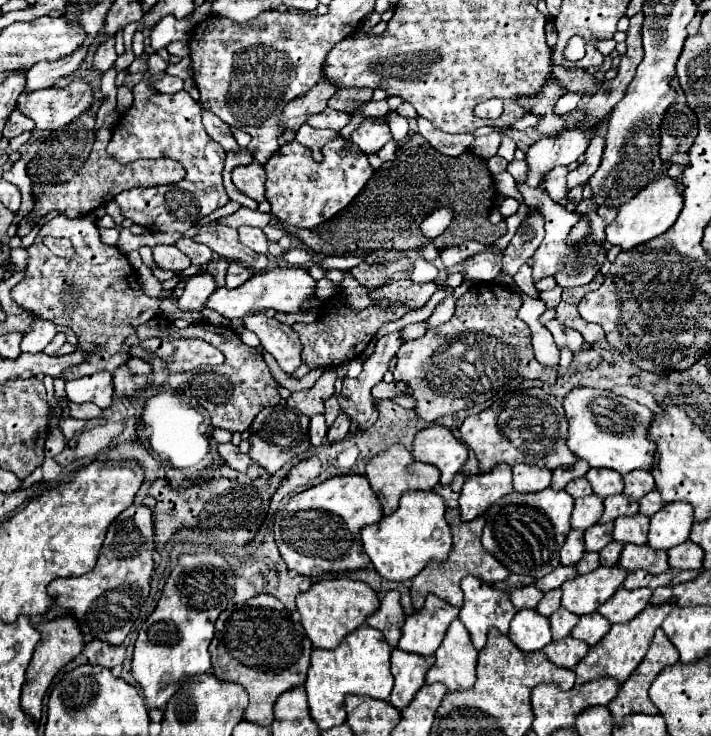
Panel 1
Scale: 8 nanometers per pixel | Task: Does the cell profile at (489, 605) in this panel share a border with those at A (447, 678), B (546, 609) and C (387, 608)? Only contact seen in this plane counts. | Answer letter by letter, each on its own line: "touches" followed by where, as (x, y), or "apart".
A: touches (469, 635)
B: apart
C: apart

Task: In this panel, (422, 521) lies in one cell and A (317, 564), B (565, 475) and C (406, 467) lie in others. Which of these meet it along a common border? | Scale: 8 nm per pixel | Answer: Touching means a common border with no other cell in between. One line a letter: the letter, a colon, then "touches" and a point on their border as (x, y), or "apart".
A: touches (361, 540)
B: apart
C: touches (402, 495)

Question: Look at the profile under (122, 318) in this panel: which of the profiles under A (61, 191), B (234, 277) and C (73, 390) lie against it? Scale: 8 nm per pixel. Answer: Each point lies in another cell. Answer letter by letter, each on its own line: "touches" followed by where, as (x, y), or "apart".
A: touches (76, 217)
B: apart
C: touches (90, 373)

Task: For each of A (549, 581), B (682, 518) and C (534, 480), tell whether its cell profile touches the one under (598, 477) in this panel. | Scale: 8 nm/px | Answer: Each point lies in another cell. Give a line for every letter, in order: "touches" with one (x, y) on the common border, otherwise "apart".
A: apart
B: apart
C: apart

